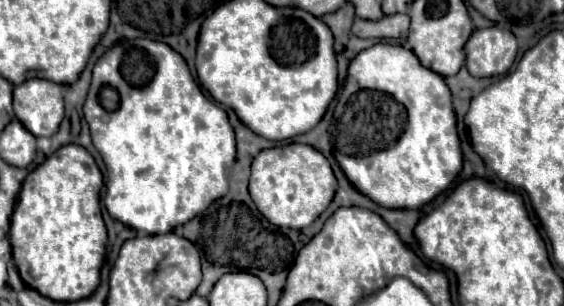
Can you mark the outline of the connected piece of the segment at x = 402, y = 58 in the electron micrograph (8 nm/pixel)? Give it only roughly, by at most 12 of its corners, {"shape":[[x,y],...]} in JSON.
{"shape":[[405,46],[361,50],[335,160],[383,208],[461,172],[451,92]]}

